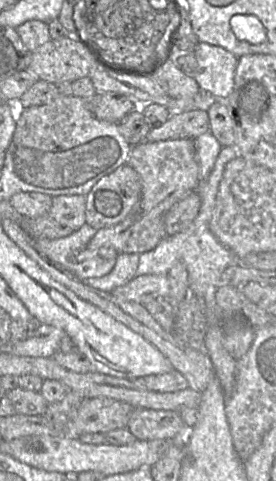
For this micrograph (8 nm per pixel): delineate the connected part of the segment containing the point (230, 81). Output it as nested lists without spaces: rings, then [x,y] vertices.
[[[200,42],[194,52],[197,67],[192,76],[204,93],[225,101],[234,89],[238,57],[219,46]]]

